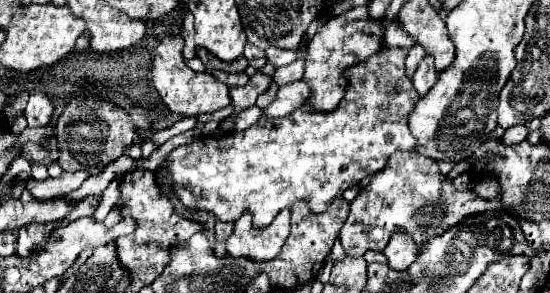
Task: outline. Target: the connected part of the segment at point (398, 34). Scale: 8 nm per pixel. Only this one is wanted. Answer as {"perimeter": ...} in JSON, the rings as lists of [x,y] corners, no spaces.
{"perimeter":[[[396,18],[388,24],[388,28],[384,32],[384,42],[386,42],[386,46],[398,46],[398,48],[412,48],[416,44],[414,38],[410,38],[410,34],[406,34],[398,26],[398,20]]]}

